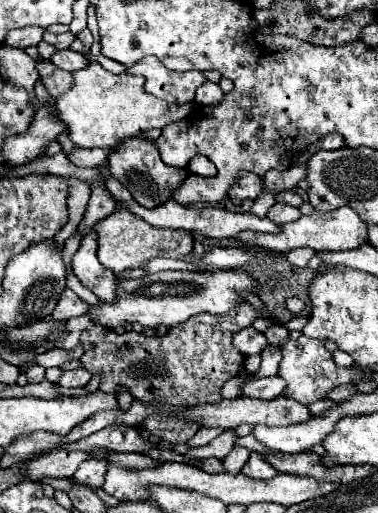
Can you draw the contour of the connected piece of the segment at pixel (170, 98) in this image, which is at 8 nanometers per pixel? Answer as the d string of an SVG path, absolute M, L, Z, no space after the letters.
M146 56L142 62L128 68L126 72L142 74L146 78L144 90L154 94L156 98L166 100L168 104L192 102L196 88L206 82L202 72L172 72L164 68L164 64L154 56Z

